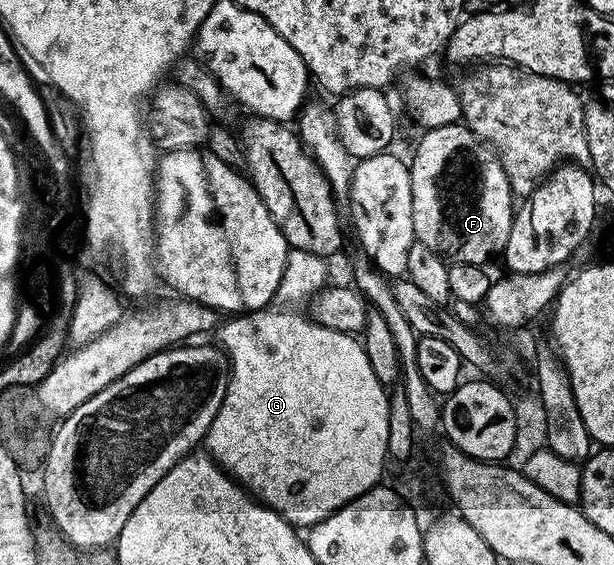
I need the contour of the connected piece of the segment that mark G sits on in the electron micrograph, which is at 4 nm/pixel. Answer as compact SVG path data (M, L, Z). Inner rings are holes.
M272 304L262 310L252 310L242 316L233 316L229 322L224 321L218 327L218 345L227 356L229 377L227 391L223 397L221 408L207 429L205 439L206 453L219 465L225 473L234 478L248 494L254 496L273 512L280 514L292 528L310 528L325 520L334 510L340 510L354 498L369 493L373 487L380 485L383 465L389 462L387 445L389 444L389 408L388 391L373 376L373 367L369 364L369 356L365 356L362 341L354 334L333 332L329 328L317 325L306 313L298 314L287 306Z

